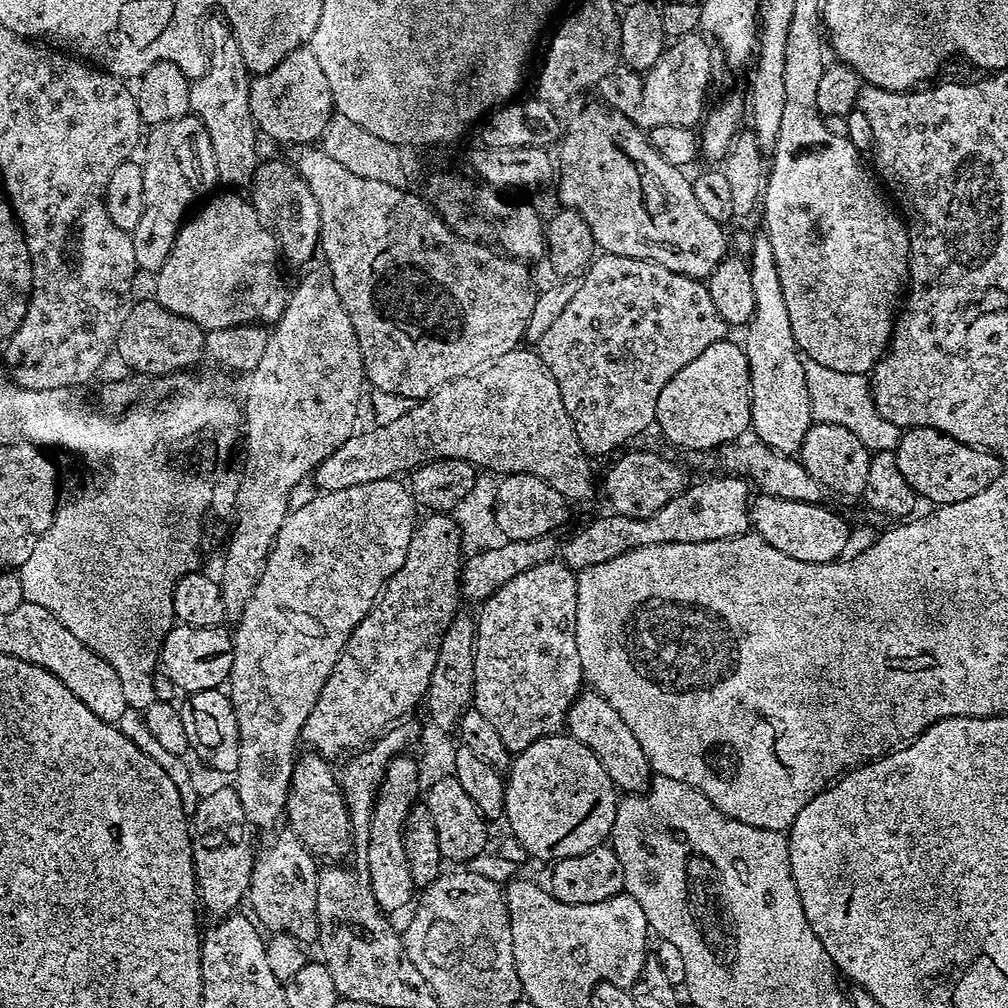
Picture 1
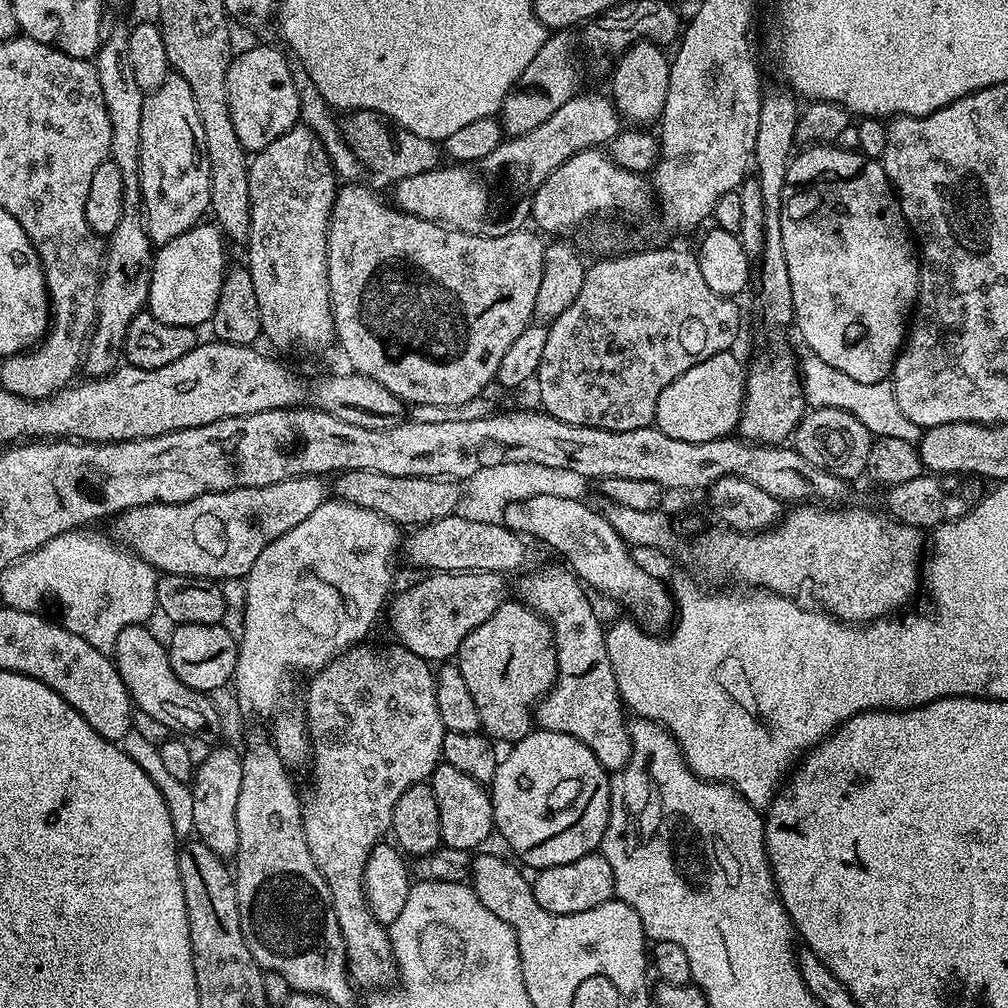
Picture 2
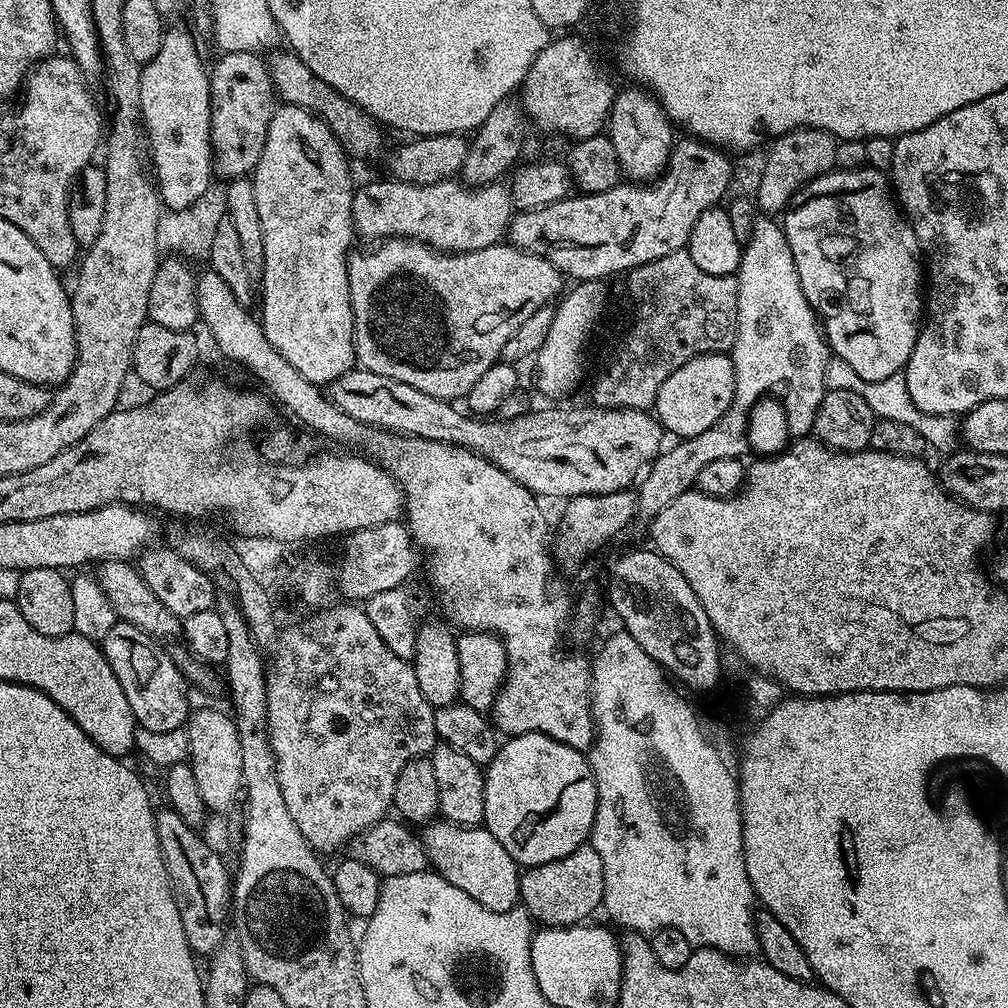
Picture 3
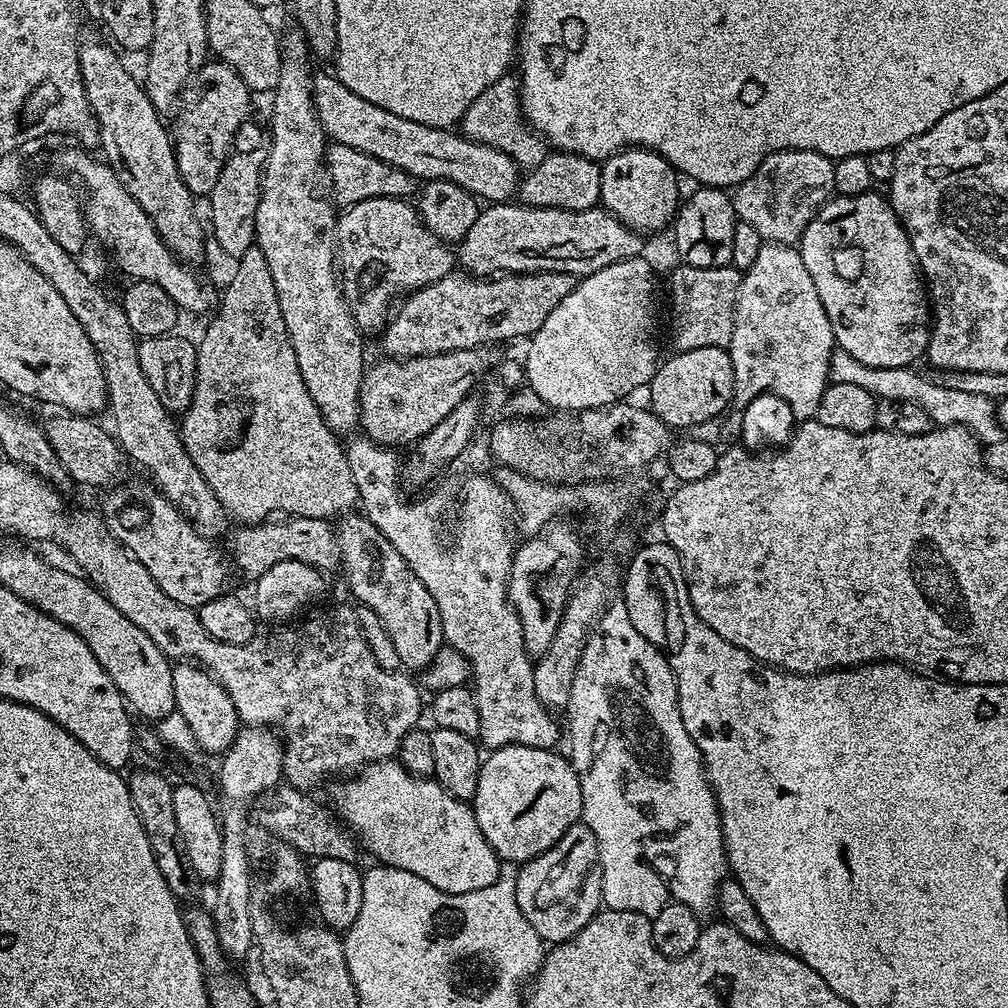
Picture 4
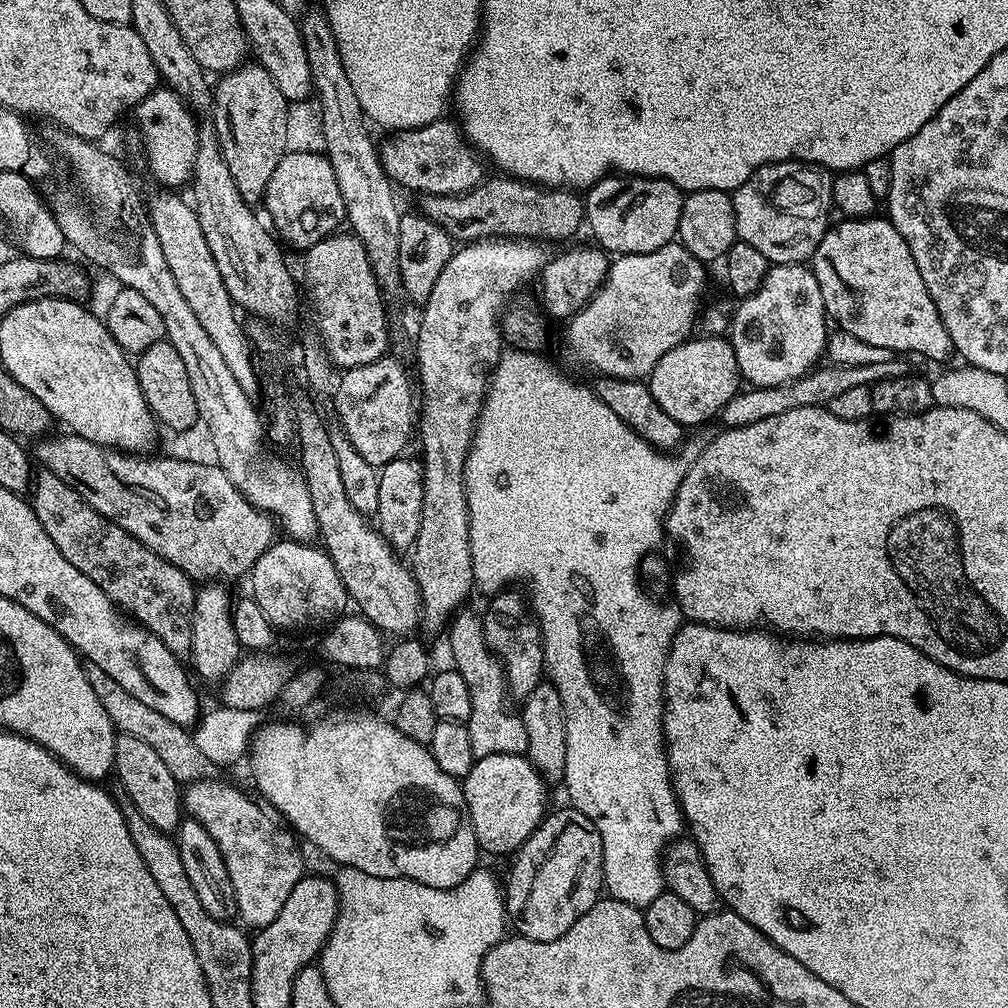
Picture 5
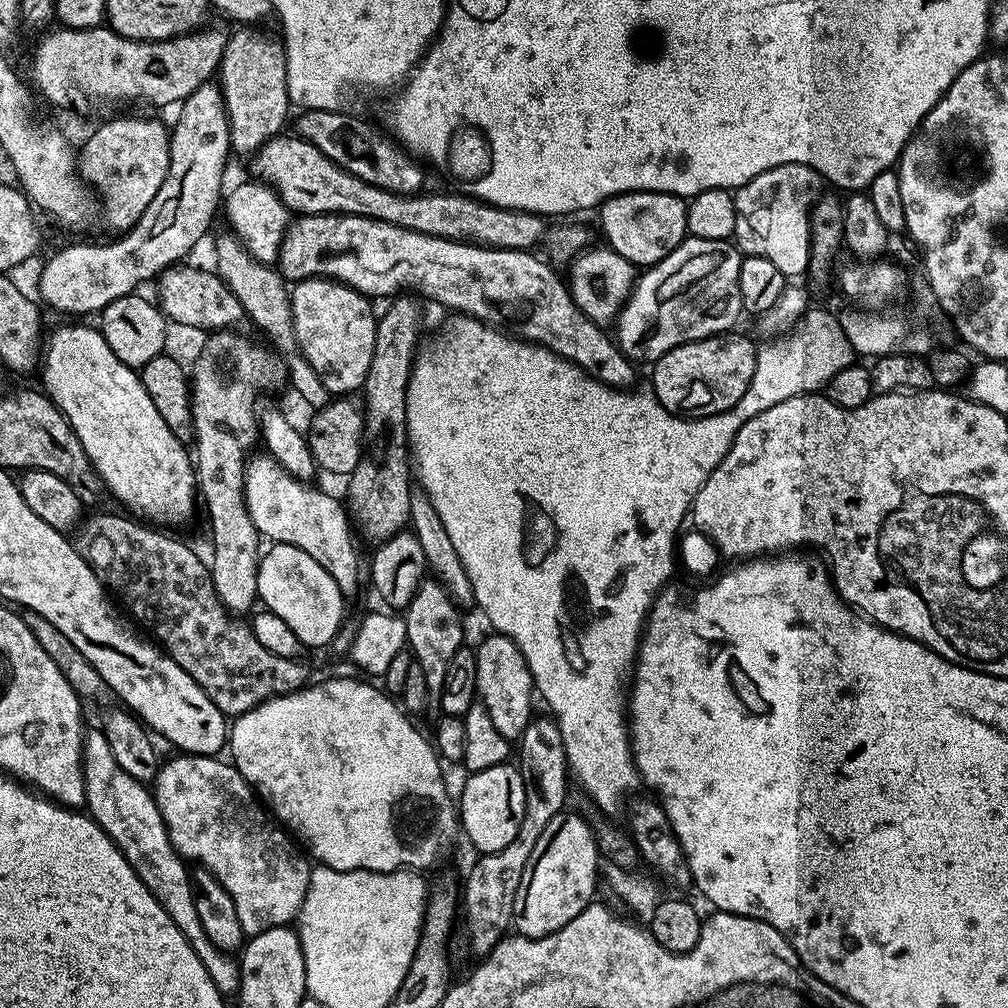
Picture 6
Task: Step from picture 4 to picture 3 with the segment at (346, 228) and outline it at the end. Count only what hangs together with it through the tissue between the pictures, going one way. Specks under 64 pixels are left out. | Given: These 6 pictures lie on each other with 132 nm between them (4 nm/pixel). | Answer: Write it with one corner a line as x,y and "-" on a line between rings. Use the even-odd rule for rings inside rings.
453,178
418,186
410,182
372,180
352,194
355,235
421,240
438,252
469,252
494,246
505,239
512,222
512,194
503,183
469,186

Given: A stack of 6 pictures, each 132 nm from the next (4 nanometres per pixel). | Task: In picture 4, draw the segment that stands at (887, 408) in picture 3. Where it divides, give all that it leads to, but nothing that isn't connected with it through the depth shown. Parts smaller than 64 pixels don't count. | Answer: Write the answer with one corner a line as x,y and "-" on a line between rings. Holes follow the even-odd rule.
839,346
832,349
832,357
828,363
828,378
833,384
851,382
853,386
862,386
862,390
870,390
872,396
882,400
895,400
922,406
922,410
930,414
933,425
957,424
968,428
981,445
987,446
1005,439
1006,430
1000,425
1000,419
996,417
996,404
984,404
984,400
980,400
983,391
974,390
972,395
964,396
968,390
964,386
947,388
944,384
932,384
929,388
919,388
920,380
912,370
866,366
858,362
858,358
846,354
846,350
842,350

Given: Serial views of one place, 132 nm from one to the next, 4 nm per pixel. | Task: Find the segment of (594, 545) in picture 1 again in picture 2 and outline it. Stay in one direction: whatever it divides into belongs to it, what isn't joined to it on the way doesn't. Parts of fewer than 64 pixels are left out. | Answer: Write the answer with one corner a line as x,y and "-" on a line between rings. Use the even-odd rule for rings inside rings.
457,514
417,527
412,537
405,539
402,552
416,568
433,572
508,572
519,573
537,567
533,545
519,532
512,532
503,523
486,524
467,521

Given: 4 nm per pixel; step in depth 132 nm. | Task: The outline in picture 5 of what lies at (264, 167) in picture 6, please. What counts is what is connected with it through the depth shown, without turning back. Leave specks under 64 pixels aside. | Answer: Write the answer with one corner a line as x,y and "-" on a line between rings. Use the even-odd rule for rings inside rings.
496,174
496,177
486,178
476,188
471,188
469,192
463,192
457,196
425,196
419,197
419,211
425,216
429,216
435,224
442,226
447,230
449,236
456,242
471,242
473,240
538,240
541,242
549,242
548,240
568,240
575,234
579,228
585,223
584,219
584,202
583,199
575,191
567,188
546,188
539,184
529,184
526,180
517,180
515,176
506,176

